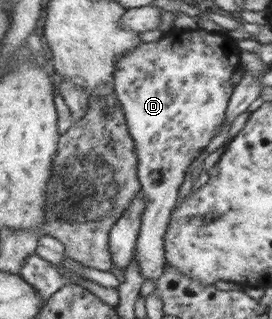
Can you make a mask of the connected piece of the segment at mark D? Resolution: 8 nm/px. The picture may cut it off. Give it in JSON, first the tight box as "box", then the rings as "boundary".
{"box":[114,28,241,281],"boundary":[[[173,28],[156,42],[143,44],[119,59],[114,94],[125,111],[131,136],[137,144],[139,179],[147,201],[136,251],[146,279],[157,281],[166,270],[166,234],[173,206],[179,198],[179,188],[185,183],[187,170],[193,164],[193,160],[205,150],[205,146],[209,146],[211,138],[218,134],[234,96],[231,80],[235,70],[241,68],[241,51],[235,44],[225,44],[223,40],[232,38],[227,38],[225,32],[209,34],[204,29],[189,31]]]}

